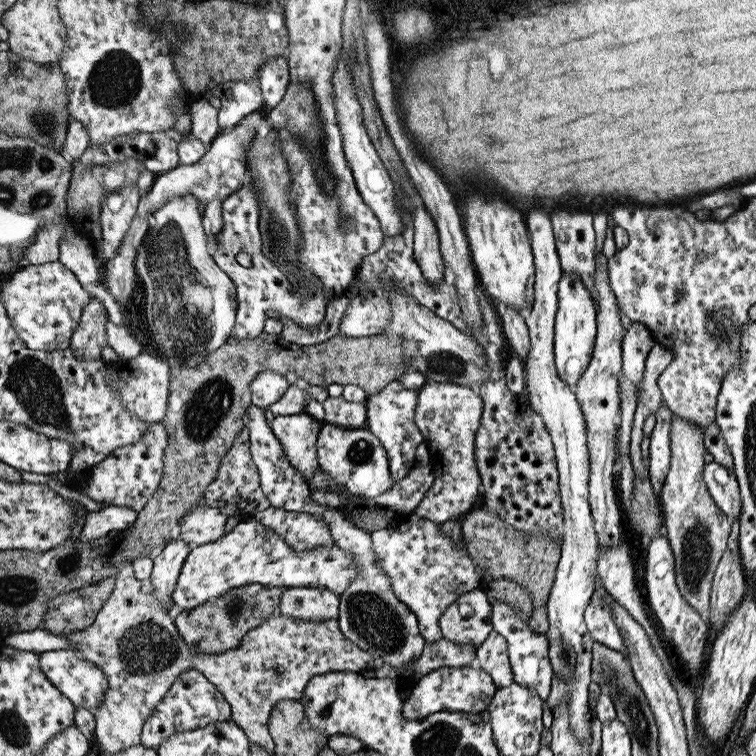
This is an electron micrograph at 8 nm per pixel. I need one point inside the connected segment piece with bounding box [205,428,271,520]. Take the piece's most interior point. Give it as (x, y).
(236, 490)

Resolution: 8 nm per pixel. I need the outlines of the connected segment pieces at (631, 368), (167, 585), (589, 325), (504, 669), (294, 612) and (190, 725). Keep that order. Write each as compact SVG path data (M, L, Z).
M629 322L629 330L623 336L623 368L621 374L623 378L629 378L637 384L639 392L641 392L641 378L643 378L643 370L645 370L645 358L649 354L649 350L655 346L655 340L651 336L651 332L647 330L647 326L639 324L639 322Z
M171 538L163 552L159 556L153 558L153 570L151 570L151 584L155 584L155 594L157 598L161 598L161 602L165 602L169 608L173 606L171 602L171 594L177 586L177 580L183 572L183 564L187 560L187 556L191 554L191 546L187 540L183 538Z
M565 272L559 282L559 304L555 314L555 336L553 336L553 354L555 354L555 370L557 378L561 378L573 392L589 362L593 360L593 348L597 342L597 300L589 294L589 286L585 286L581 274Z
M493 630L489 638L477 648L477 660L479 666L493 678L497 690L511 686L515 682L507 656L507 640L499 632Z
M289 588L281 596L281 606L277 608L275 614L293 618L297 622L315 622L315 624L325 624L327 620L339 620L339 596L325 590L325 588Z
M183 670L165 698L153 708L151 716L145 720L143 730L141 730L141 744L159 748L159 744L175 734L175 732L185 732L185 730L197 730L201 726L207 726L217 720L229 720L231 718L231 706L225 702L223 694L217 690L215 684L211 684L199 670Z

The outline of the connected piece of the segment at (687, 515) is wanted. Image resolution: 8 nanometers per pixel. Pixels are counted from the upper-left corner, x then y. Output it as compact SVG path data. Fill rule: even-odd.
M673 416L671 466L659 496L665 516L665 528L669 532L669 540L673 546L673 556L677 558L675 580L679 594L689 602L691 608L703 614L703 618L707 618L707 612L711 614L713 582L717 578L717 566L727 550L727 538L731 532L727 514L723 514L715 506L705 482L701 480L705 460L707 460L707 450L703 448L703 428L691 424L681 416Z

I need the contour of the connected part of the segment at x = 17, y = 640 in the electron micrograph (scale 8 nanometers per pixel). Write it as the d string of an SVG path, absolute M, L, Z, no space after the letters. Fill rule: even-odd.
M37 628L37 630L31 630L31 632L19 632L19 634L7 636L5 646L15 648L15 650L23 650L23 652L43 654L43 652L67 650L71 644L63 636L55 636L55 634L47 632L45 628Z

